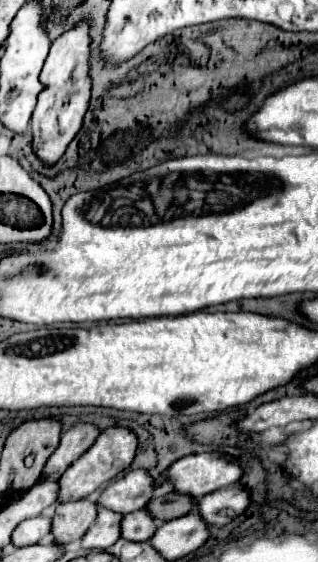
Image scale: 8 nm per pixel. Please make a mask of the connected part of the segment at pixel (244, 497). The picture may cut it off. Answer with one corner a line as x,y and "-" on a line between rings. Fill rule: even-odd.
228,487
208,493
198,499
198,511
204,521
212,527
222,527
232,519
240,517
252,503
252,493
248,489

